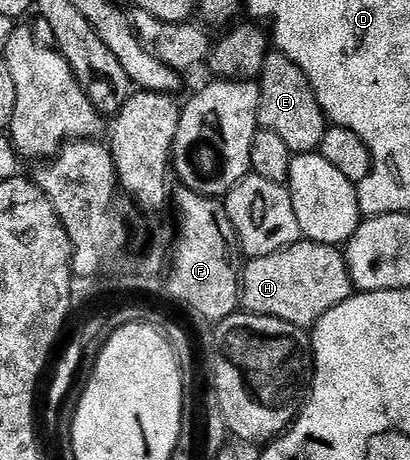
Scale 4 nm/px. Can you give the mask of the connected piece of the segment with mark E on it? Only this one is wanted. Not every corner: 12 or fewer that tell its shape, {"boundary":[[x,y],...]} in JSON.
{"boundary":[[268,51],[259,86],[259,128],[293,154],[311,154],[329,121],[309,78]]}

